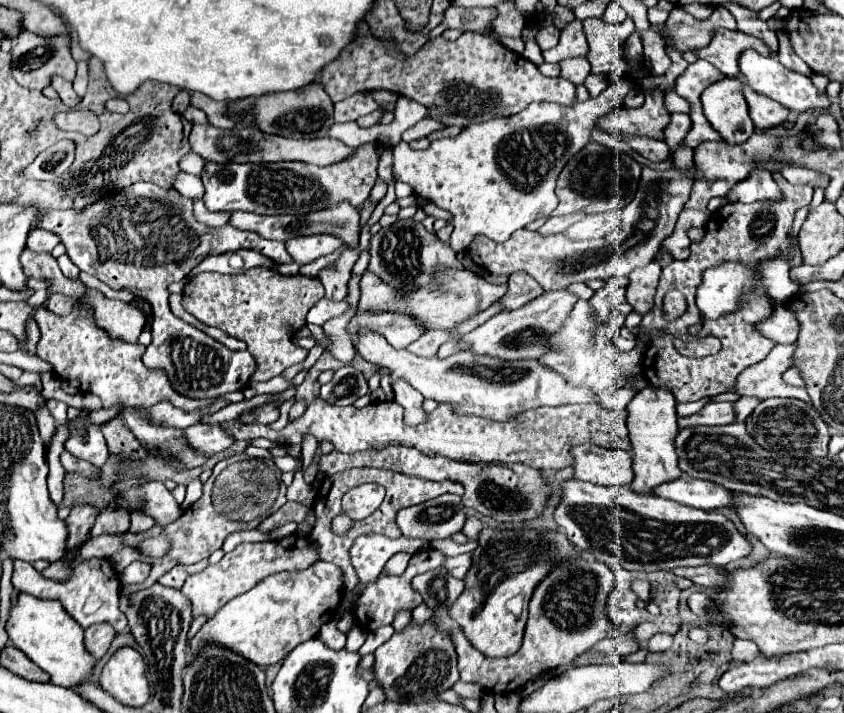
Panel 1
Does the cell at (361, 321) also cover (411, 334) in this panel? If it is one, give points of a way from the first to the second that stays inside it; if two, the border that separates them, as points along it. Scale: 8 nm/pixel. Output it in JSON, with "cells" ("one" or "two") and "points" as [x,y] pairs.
{"cells":"one","points":[[404,333]]}

